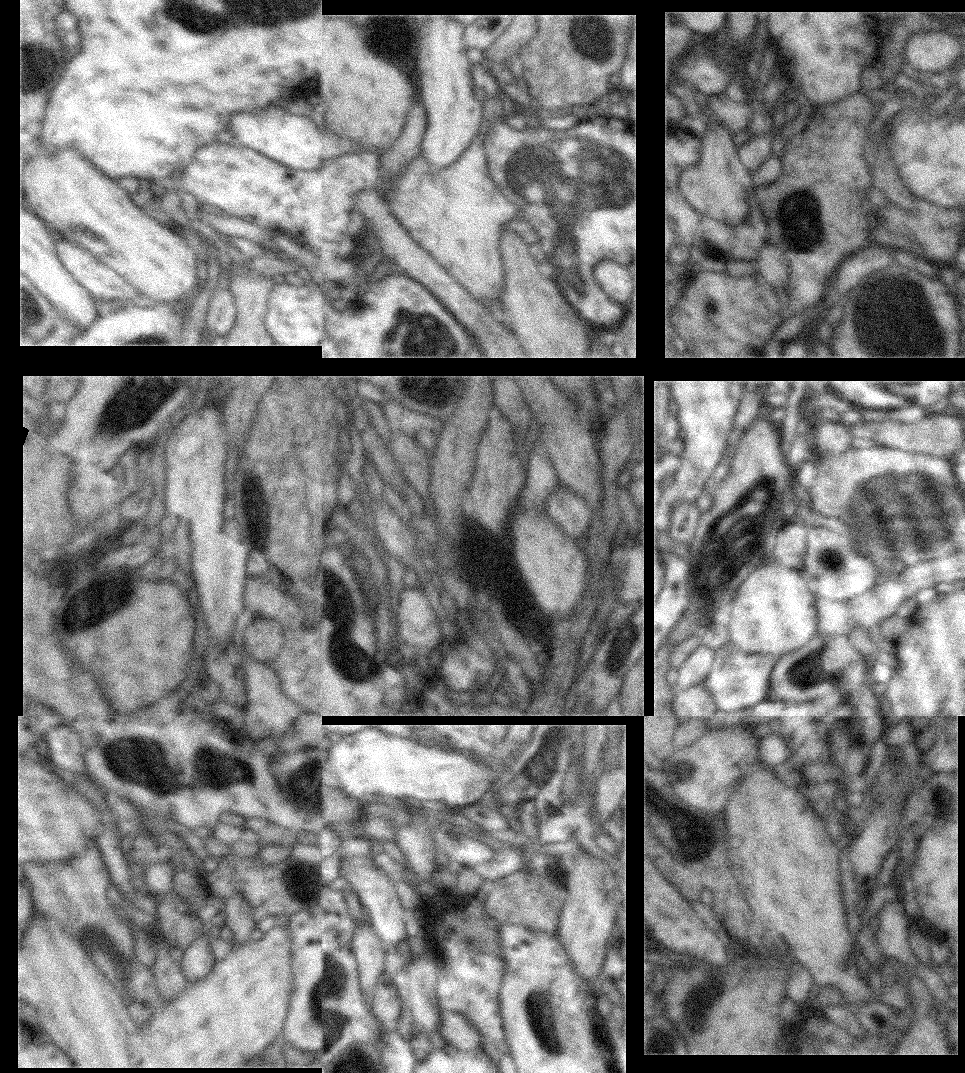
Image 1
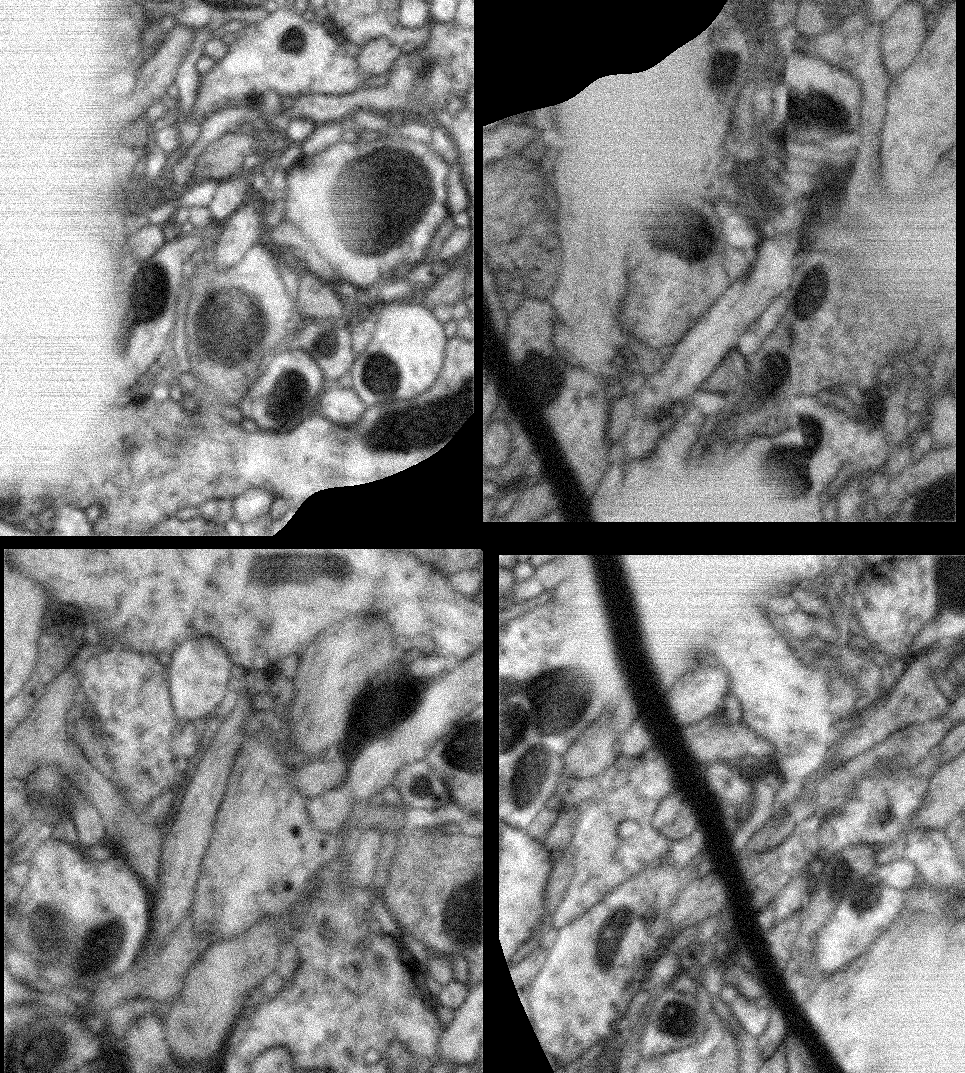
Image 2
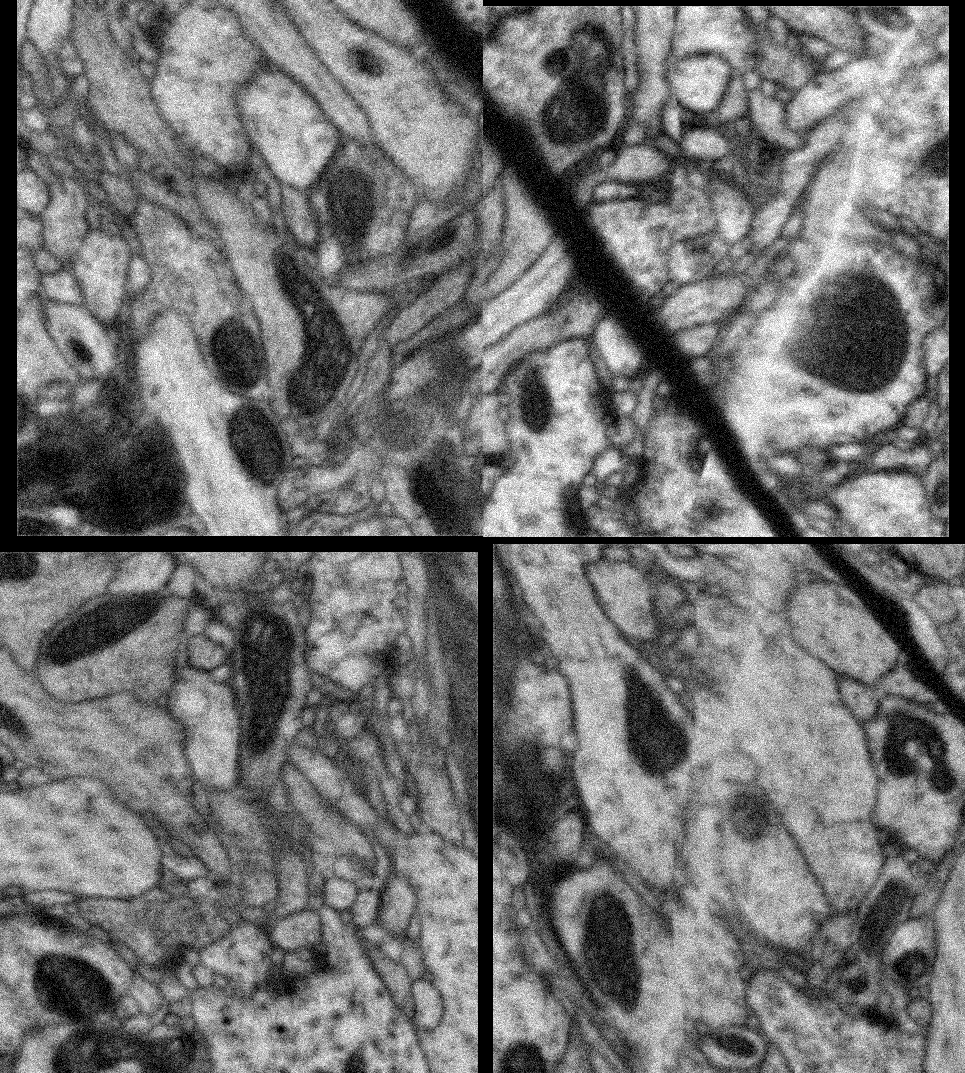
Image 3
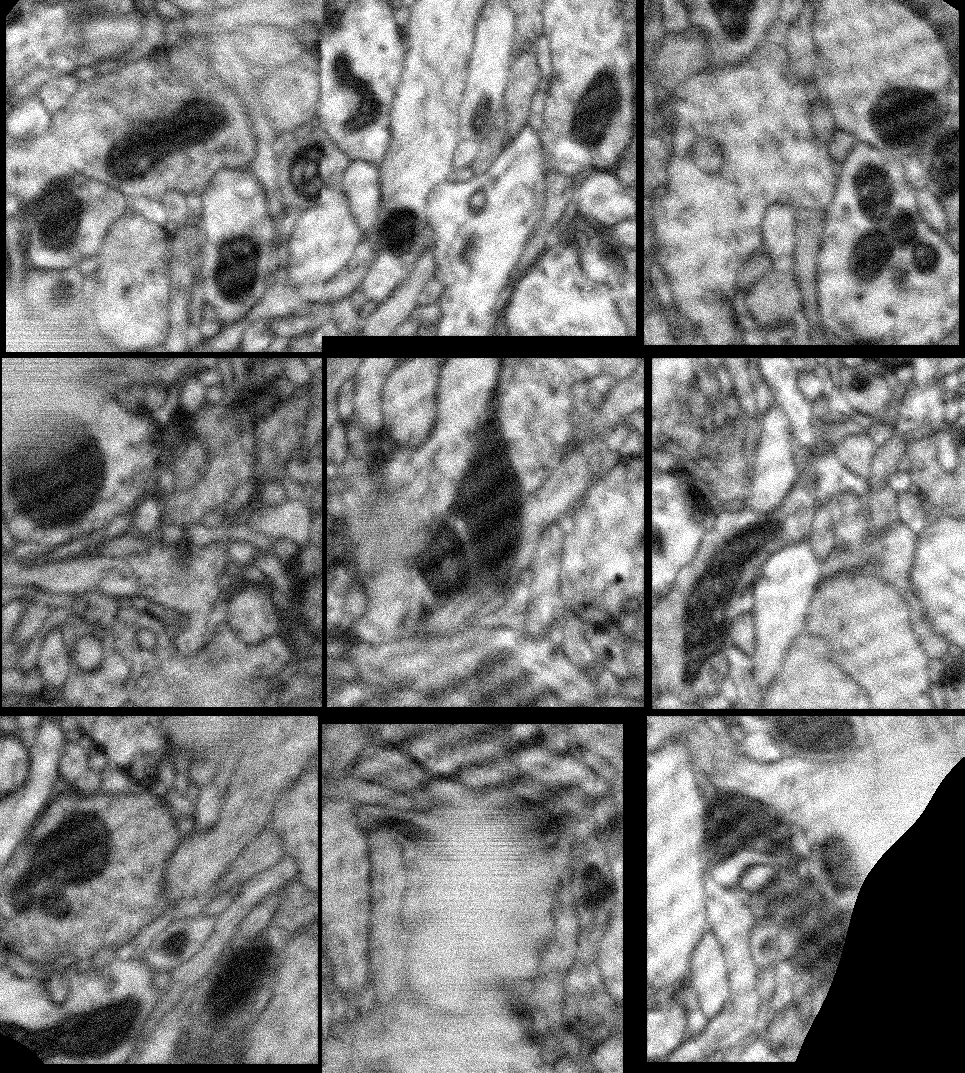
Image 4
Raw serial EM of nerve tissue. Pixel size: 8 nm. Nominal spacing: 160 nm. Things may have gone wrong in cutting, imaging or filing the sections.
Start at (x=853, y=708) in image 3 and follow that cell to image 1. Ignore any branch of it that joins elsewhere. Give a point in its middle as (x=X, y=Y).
(x=741, y=682)

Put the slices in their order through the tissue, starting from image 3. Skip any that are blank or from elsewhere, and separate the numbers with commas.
3, 4, 2, 1

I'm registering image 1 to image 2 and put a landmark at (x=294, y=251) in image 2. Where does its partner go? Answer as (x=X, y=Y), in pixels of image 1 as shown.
(x=887, y=428)

